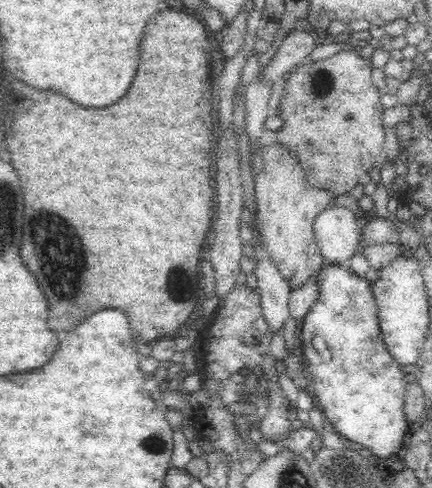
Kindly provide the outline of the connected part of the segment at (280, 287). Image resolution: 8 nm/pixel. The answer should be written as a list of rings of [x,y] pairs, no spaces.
[[[258,248],[256,255],[258,263],[253,273],[257,279],[256,290],[260,293],[263,314],[268,326],[274,332],[285,322],[290,321],[289,294],[291,289],[280,275],[278,268],[269,260],[264,248]]]

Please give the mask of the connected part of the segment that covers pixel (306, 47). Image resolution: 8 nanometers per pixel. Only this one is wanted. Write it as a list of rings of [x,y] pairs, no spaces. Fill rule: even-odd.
[[[296,28],[284,38],[274,58],[268,66],[260,70],[259,74],[268,75],[276,82],[286,70],[303,64],[304,58],[308,57],[315,47],[316,38],[310,34],[310,31]]]

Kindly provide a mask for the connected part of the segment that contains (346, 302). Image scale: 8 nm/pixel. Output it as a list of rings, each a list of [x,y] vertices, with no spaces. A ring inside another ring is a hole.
[[[326,265],[320,271],[321,288],[318,301],[310,308],[301,332],[301,347],[303,357],[306,359],[306,370],[313,378],[309,385],[315,404],[320,405],[322,414],[334,427],[340,437],[348,438],[354,444],[364,446],[372,457],[378,457],[380,462],[392,460],[396,454],[402,455],[407,439],[411,433],[412,425],[404,412],[407,383],[404,382],[402,367],[390,354],[388,346],[384,342],[384,335],[379,323],[379,313],[374,297],[372,296],[370,279],[358,278],[349,270]],[[320,338],[330,354],[328,362],[321,361],[314,340]]]

